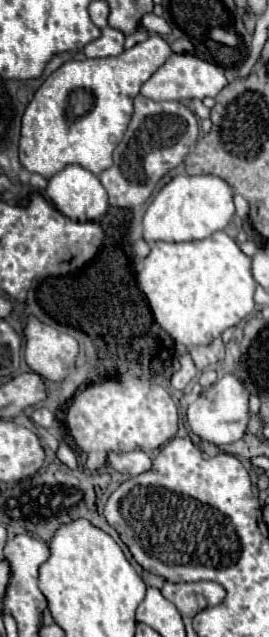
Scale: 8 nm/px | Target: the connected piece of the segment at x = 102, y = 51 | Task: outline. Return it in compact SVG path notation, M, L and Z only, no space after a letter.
M112 27L104 29L102 37L84 47L86 57L110 57L110 55L120 55L122 51L124 51L124 33Z

